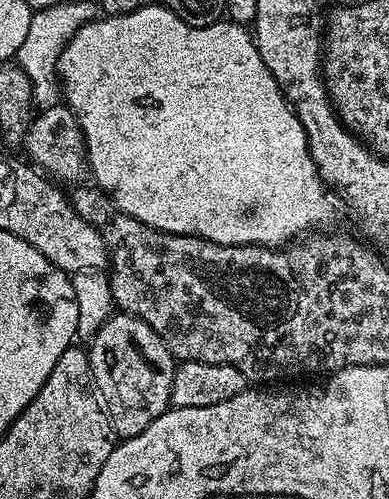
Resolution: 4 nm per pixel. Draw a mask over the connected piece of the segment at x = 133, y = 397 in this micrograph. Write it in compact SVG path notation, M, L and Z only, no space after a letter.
M123 311L113 312L90 339L86 352L92 368L92 383L117 438L142 435L158 415L170 407L170 387L177 360L166 343L142 319Z

